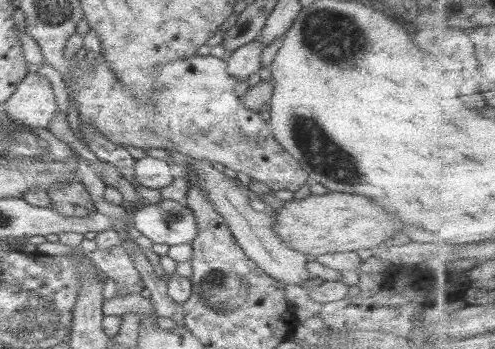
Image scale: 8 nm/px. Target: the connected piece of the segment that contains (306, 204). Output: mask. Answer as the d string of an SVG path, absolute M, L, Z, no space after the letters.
M335 191L322 196L310 195L304 200L292 199L281 208L276 208L275 212L273 229L286 246L304 255L316 257L346 250L372 250L372 246L384 242L386 238L392 238L394 232L398 232L404 226L392 216L388 216L372 200Z

